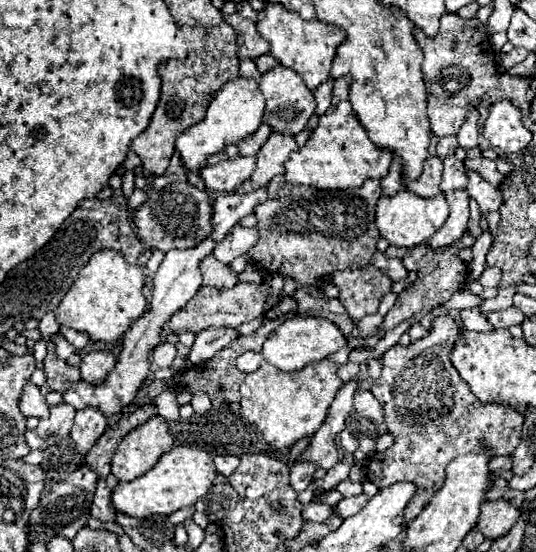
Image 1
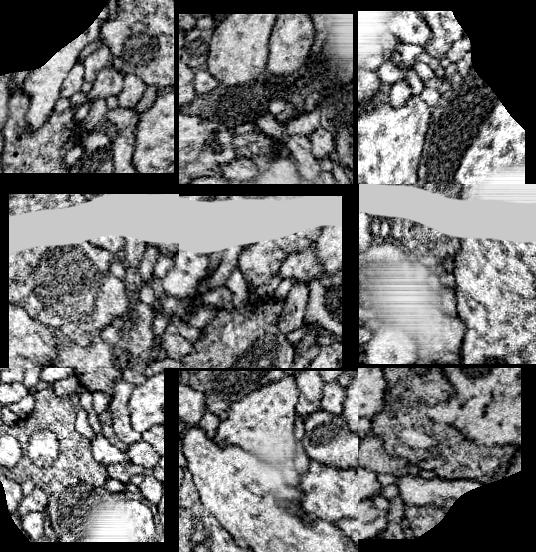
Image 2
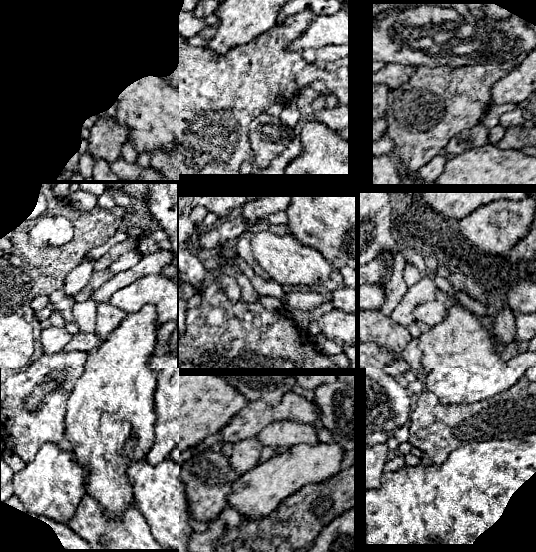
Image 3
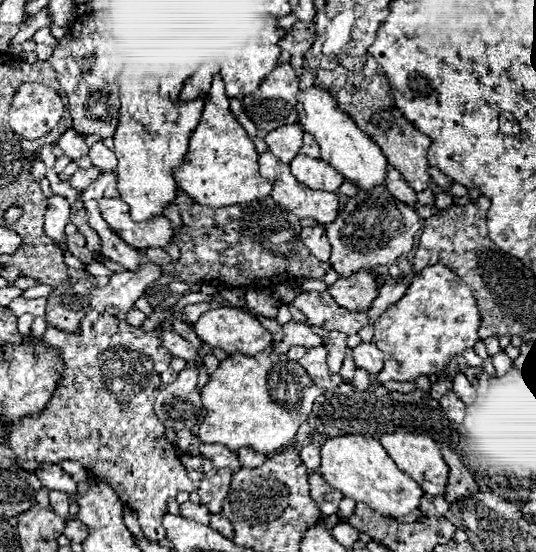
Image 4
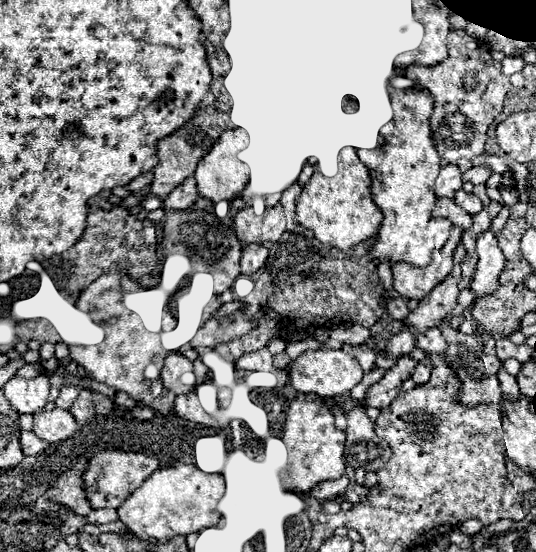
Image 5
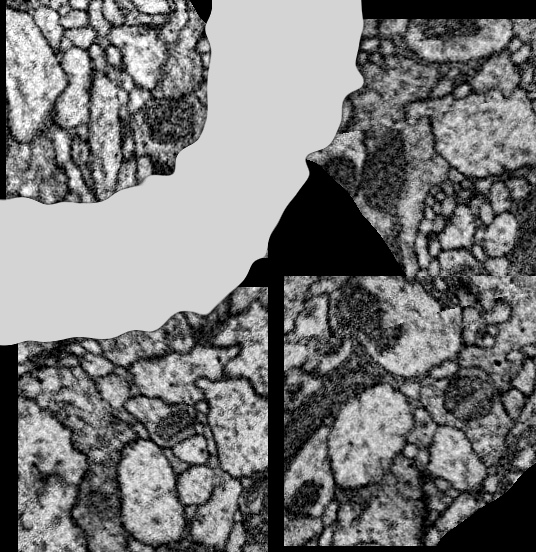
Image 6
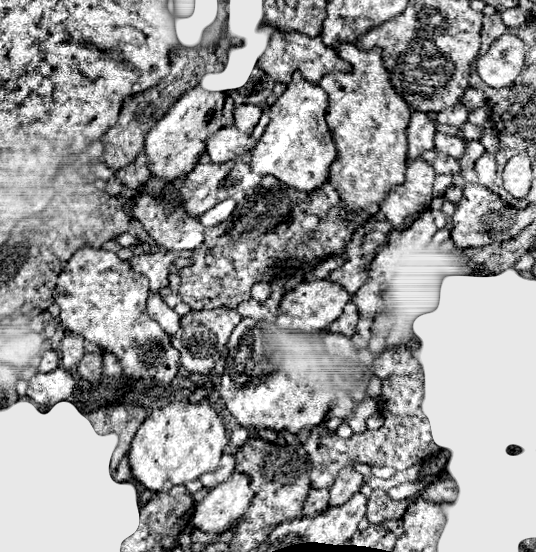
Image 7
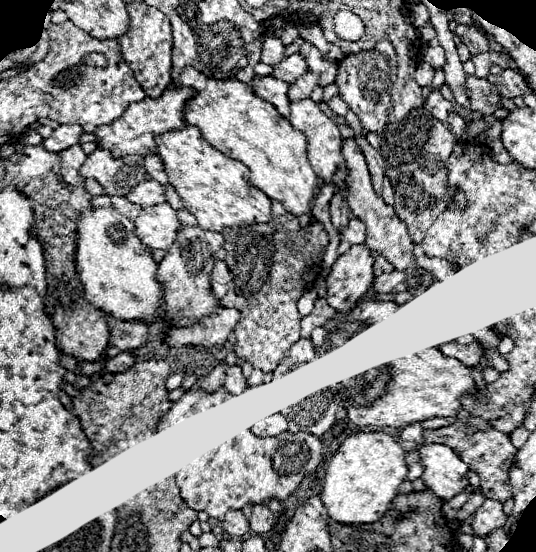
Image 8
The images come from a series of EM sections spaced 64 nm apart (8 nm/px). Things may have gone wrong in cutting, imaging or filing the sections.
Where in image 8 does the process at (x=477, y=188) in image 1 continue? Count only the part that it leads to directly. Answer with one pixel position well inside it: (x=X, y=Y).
(x=366, y=82)

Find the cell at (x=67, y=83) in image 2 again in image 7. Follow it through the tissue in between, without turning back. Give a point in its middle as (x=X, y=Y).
(x=349, y=481)

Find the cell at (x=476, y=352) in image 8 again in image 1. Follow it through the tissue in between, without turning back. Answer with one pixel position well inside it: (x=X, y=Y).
(x=302, y=475)

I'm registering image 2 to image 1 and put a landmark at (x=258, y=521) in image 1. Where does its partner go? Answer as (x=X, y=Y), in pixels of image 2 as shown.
(x=149, y=28)

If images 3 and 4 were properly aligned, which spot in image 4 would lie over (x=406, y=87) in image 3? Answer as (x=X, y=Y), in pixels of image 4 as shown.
(x=233, y=515)

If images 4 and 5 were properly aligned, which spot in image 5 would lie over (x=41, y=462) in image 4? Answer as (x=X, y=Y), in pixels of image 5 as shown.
(x=508, y=518)

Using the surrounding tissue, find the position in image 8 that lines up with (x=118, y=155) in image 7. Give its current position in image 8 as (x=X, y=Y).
(x=90, y=338)

